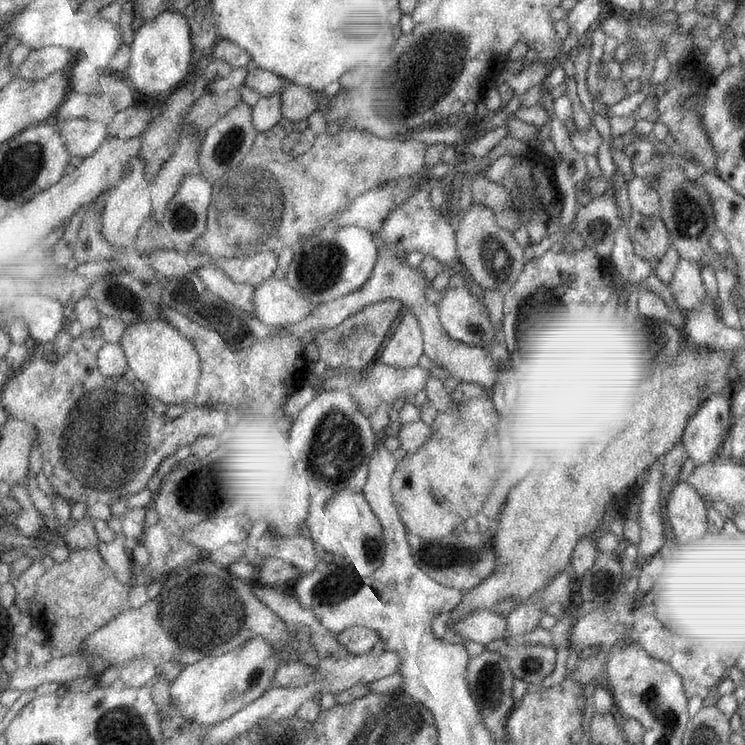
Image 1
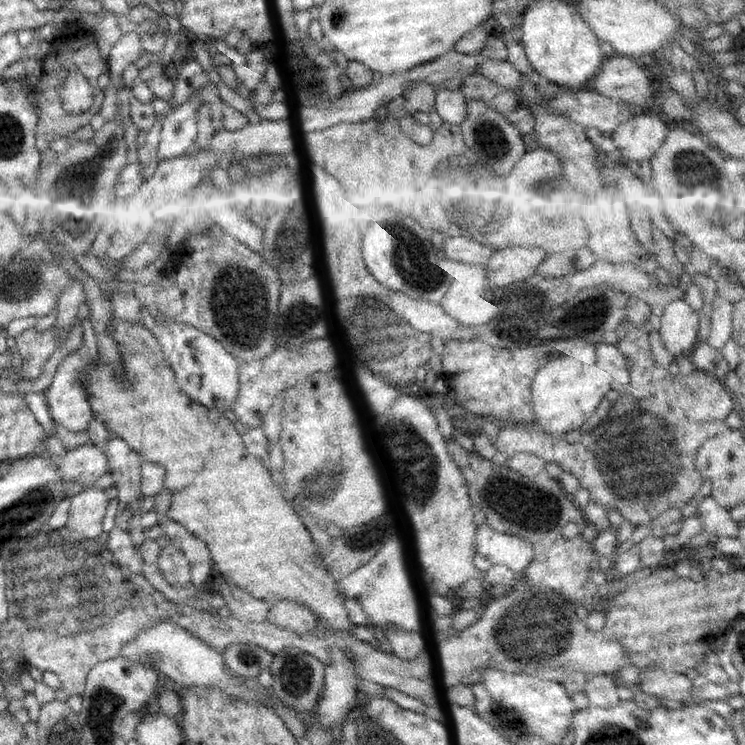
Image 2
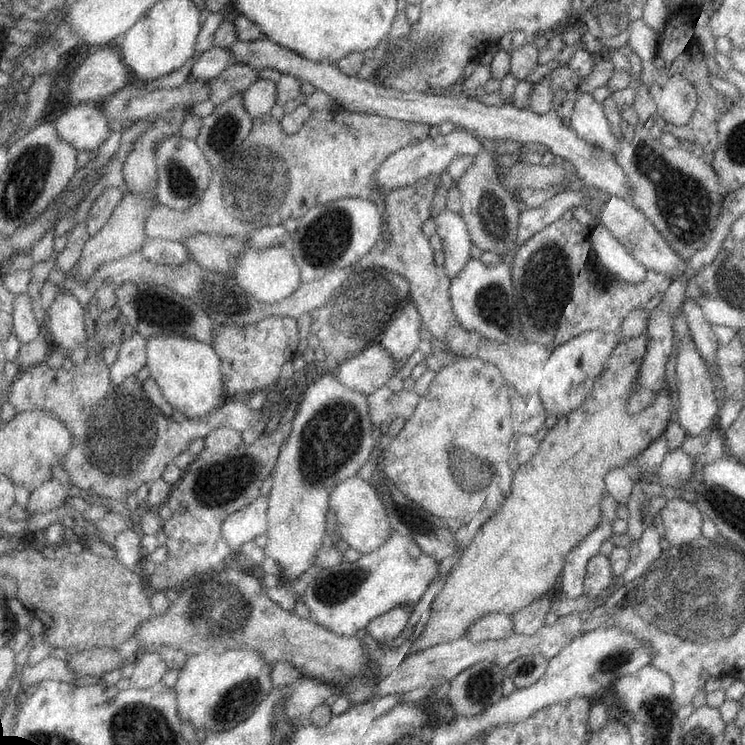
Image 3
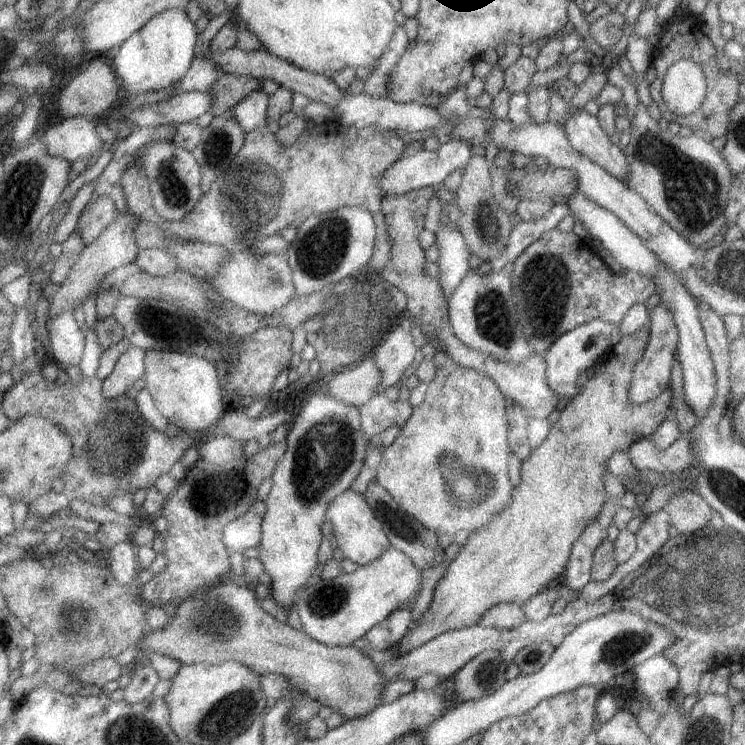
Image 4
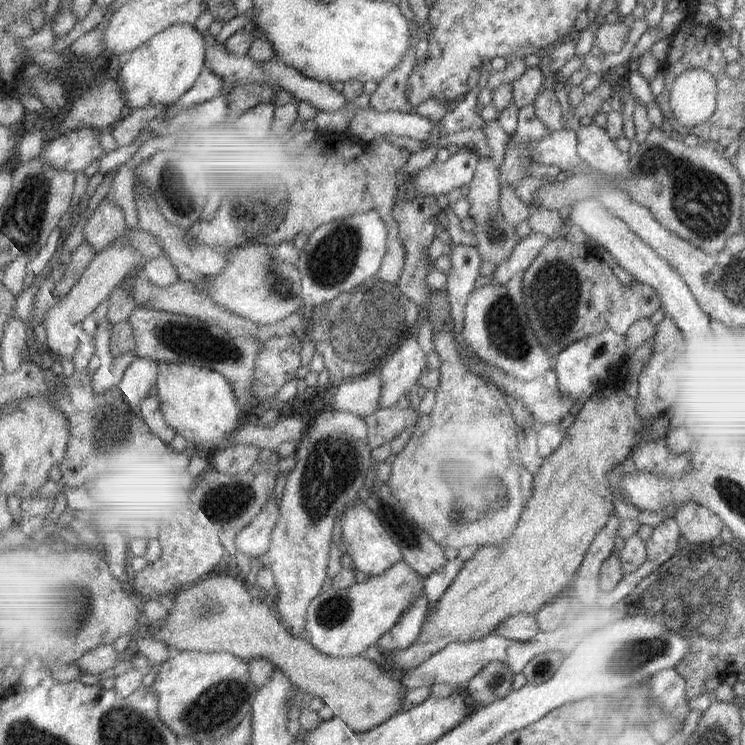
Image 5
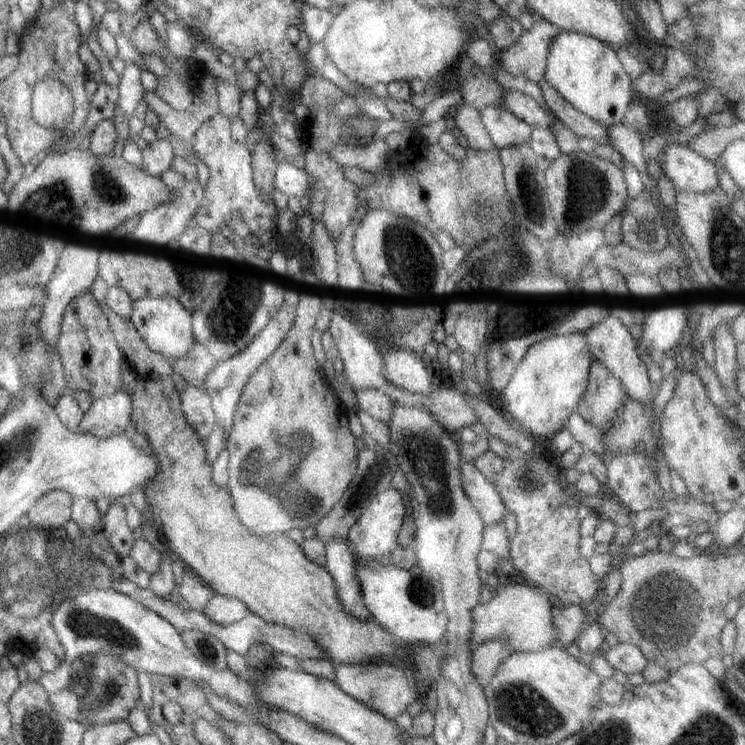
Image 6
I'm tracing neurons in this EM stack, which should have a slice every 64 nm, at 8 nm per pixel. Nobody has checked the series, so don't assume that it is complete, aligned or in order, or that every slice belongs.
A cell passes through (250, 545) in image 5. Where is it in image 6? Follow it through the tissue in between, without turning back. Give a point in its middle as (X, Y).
(481, 495)

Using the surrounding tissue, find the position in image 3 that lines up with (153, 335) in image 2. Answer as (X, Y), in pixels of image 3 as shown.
(614, 344)

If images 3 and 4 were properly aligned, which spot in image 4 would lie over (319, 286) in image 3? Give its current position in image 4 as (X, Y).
(313, 298)

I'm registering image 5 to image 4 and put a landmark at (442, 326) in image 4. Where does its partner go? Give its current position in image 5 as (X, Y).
(450, 337)

